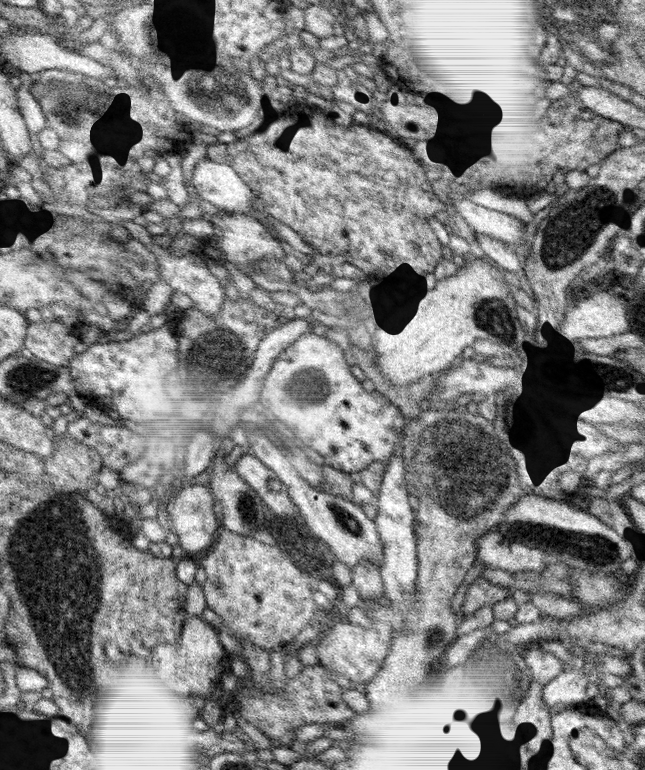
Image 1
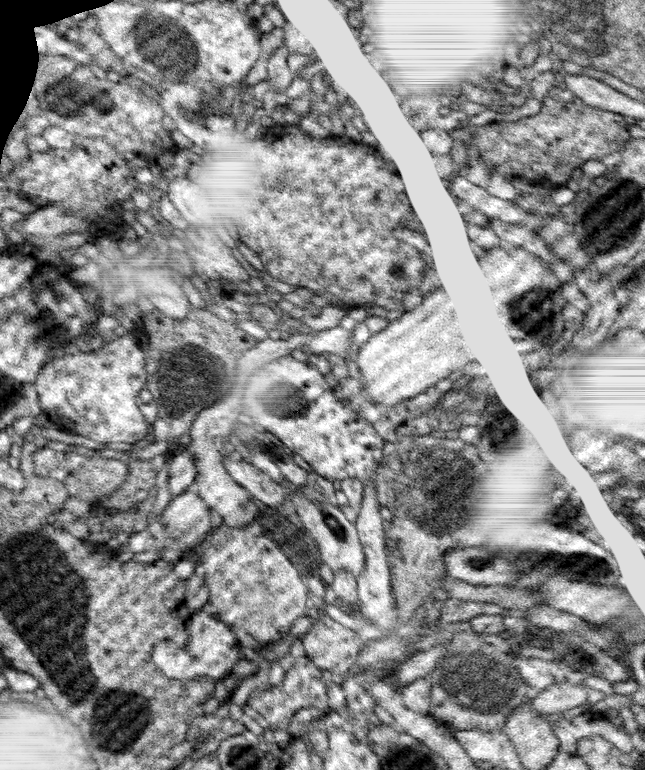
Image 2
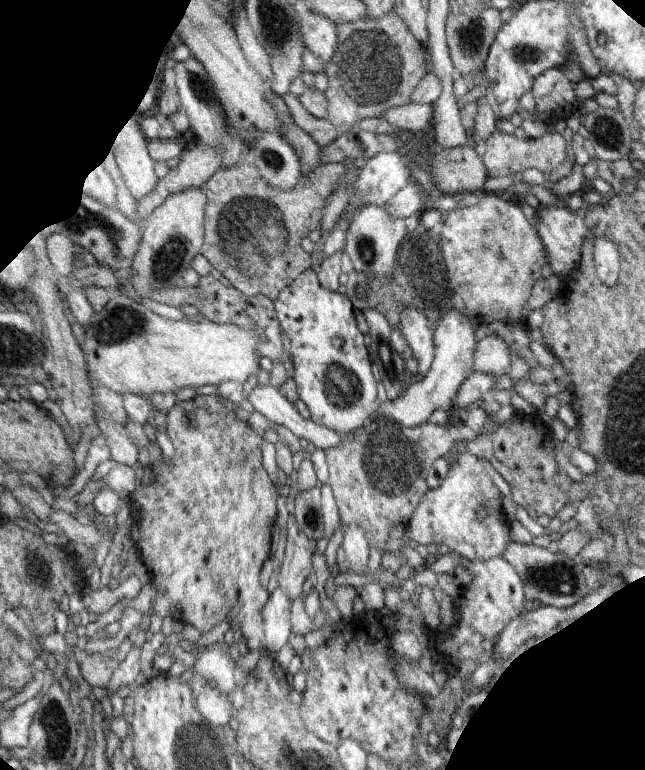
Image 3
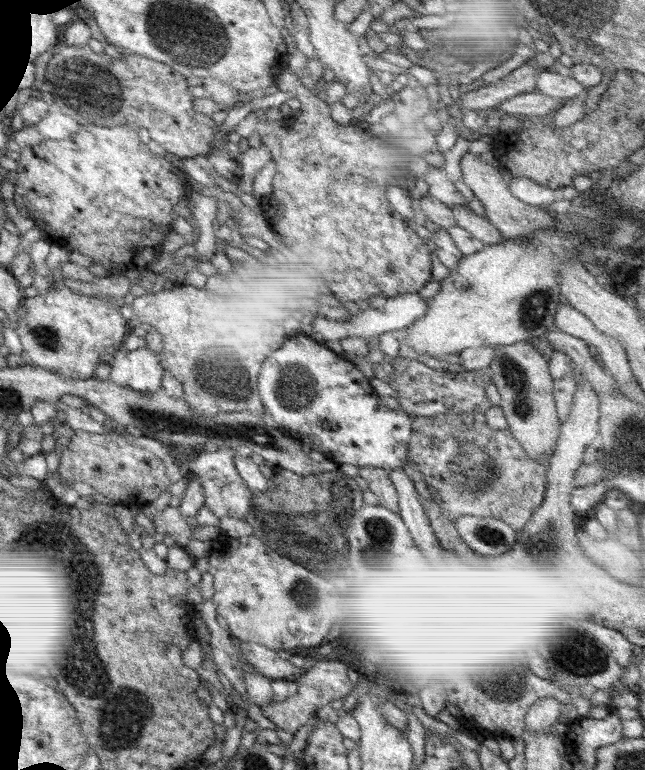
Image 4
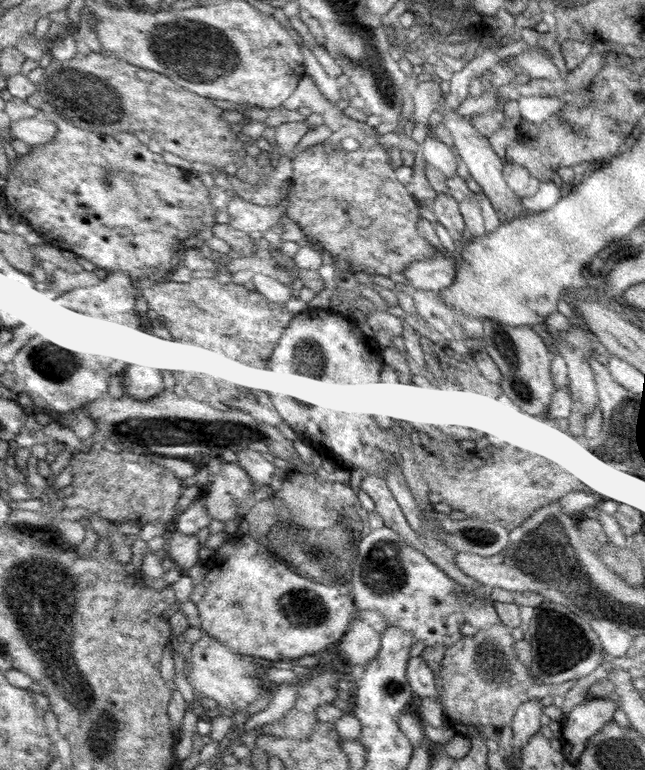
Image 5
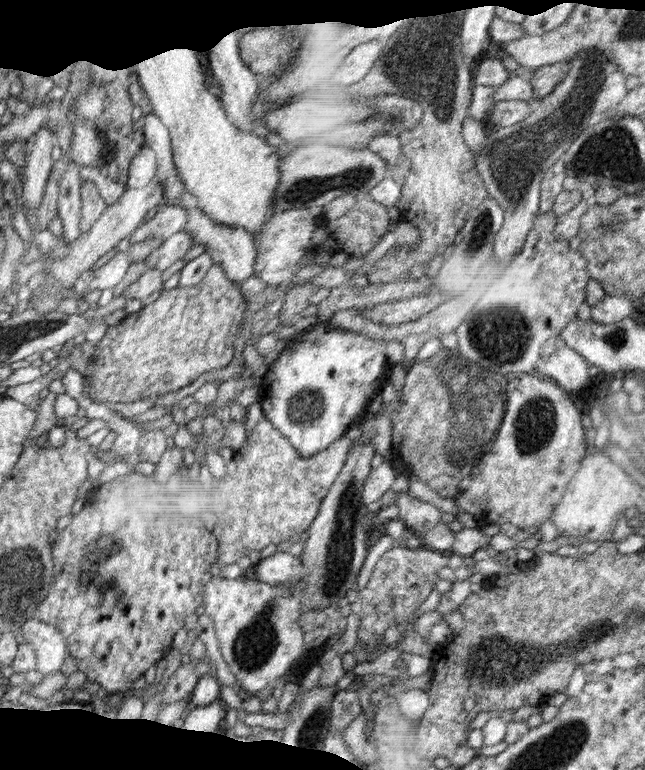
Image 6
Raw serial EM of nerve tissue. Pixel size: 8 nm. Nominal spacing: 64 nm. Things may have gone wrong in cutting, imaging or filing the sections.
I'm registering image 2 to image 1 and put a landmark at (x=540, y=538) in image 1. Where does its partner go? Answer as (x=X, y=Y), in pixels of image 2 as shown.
(x=521, y=557)

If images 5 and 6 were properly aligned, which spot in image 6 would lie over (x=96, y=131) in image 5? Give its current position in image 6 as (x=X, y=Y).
(x=52, y=580)

